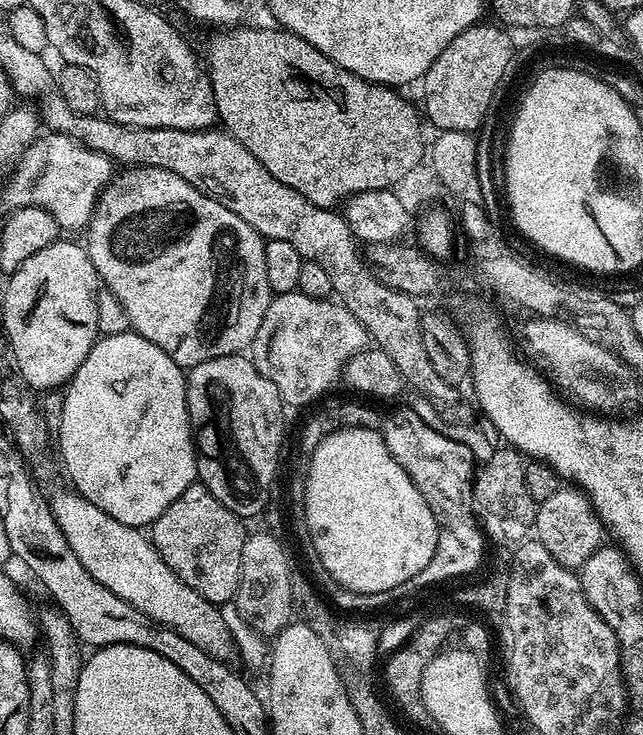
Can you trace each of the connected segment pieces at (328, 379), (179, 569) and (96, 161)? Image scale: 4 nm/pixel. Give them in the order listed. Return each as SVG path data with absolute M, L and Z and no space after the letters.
M299 290L273 295L266 310L266 318L262 318L258 334L254 334L250 349L252 365L266 378L270 378L274 386L278 386L278 394L285 405L293 404L294 407L300 408L303 404L318 399L335 380L341 379L346 361L355 352L364 351L369 343L370 337L358 322L358 318L354 318L354 314L350 314L350 310L344 307L343 303L332 303L331 299L310 298Z
M199 482L191 484L150 526L152 545L186 586L198 590L211 604L224 606L235 597L240 584L245 521L234 515Z
M57 132L37 135L22 156L4 188L5 209L45 208L61 230L87 229L96 201L114 174L113 161L89 148L83 148L68 136Z

